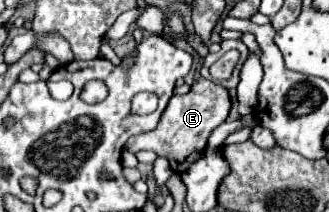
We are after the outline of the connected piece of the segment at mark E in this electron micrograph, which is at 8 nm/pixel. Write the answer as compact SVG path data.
M199 78L191 84L191 90L187 94L173 95L171 102L167 104L167 110L163 112L159 126L151 134L131 136L127 140L127 150L133 154L137 154L139 150L153 150L157 156L165 156L169 160L173 172L181 174L195 160L201 158L211 130L225 122L229 108L231 108L231 98L229 98L227 88L211 80Z

